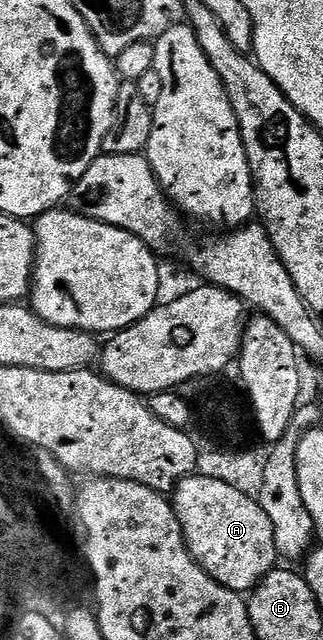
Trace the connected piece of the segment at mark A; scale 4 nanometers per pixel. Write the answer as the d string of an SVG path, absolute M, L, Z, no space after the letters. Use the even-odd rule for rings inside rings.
M194 475L184 477L171 493L173 509L181 524L189 553L197 563L207 571L220 585L231 591L245 595L257 586L272 571L279 561L275 547L275 531L271 519L263 511L257 500L243 491L235 491L235 487L227 487L227 483L219 483L219 479Z

